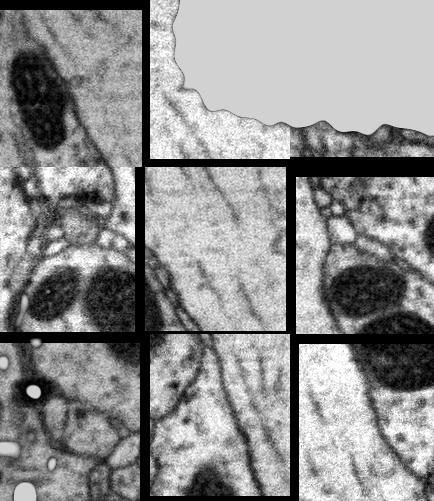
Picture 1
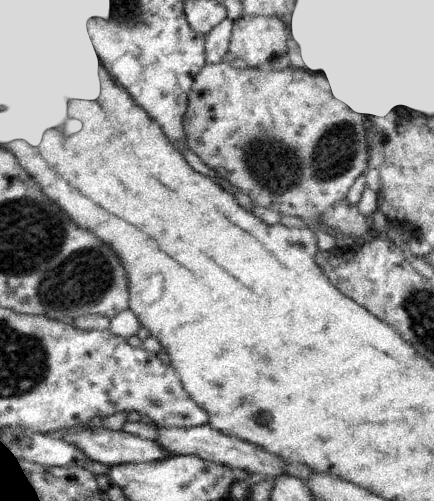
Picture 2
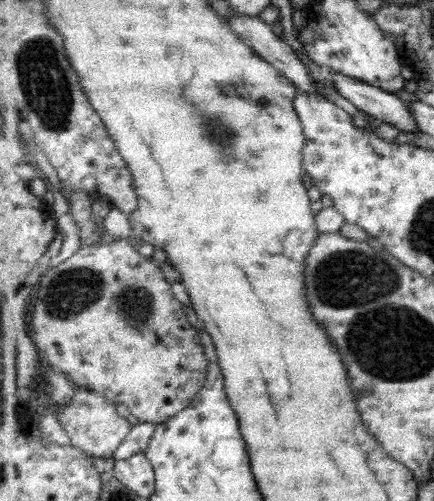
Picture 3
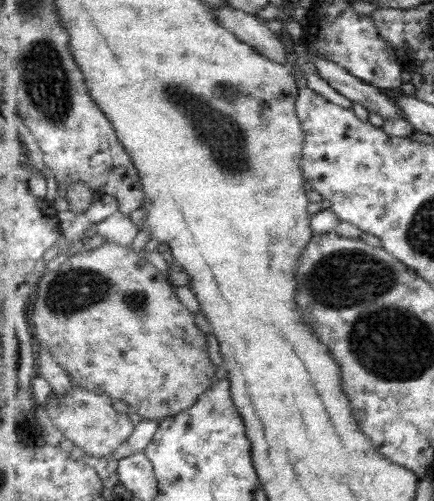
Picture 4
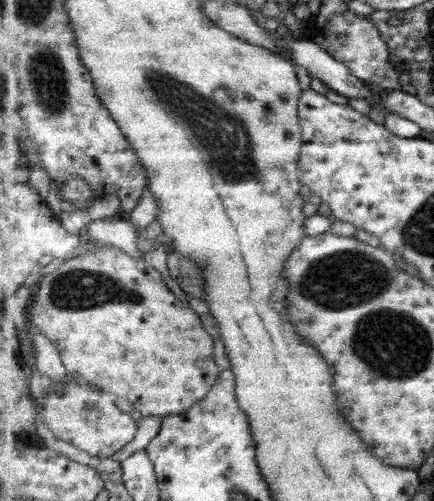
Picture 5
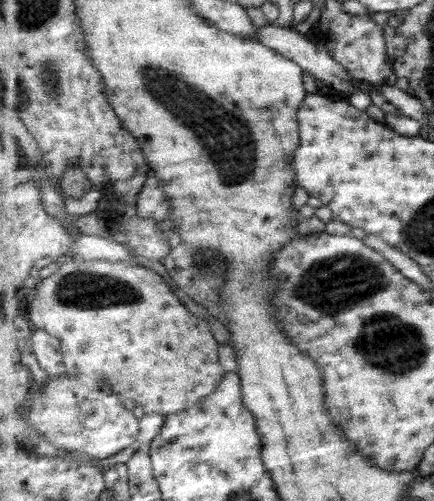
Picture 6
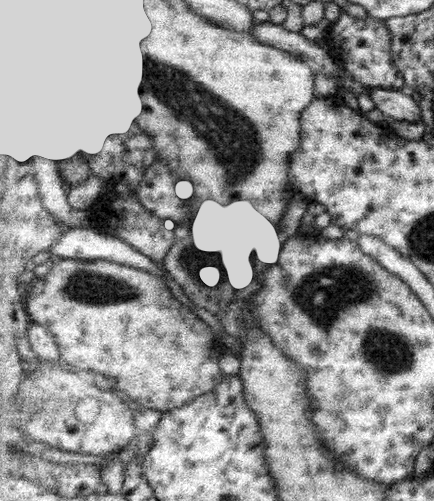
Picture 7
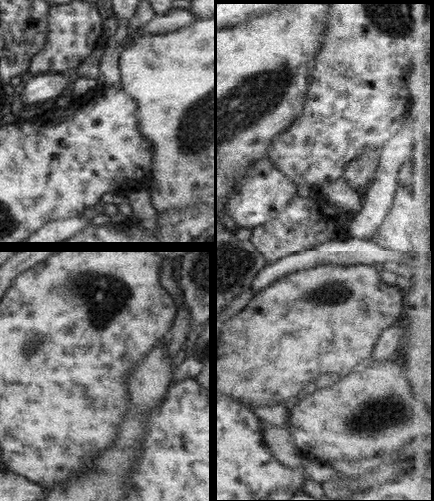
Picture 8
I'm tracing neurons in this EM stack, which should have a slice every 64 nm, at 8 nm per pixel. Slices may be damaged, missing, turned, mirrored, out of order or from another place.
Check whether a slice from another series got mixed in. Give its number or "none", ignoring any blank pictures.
none

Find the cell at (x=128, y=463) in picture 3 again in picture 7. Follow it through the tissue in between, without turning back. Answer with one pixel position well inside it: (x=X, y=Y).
(x=137, y=489)

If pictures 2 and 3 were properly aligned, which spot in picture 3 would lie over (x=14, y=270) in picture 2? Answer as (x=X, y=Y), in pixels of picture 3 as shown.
(x=411, y=314)

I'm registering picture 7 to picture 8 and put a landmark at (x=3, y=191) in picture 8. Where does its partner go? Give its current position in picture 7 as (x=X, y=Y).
(x=428, y=207)

